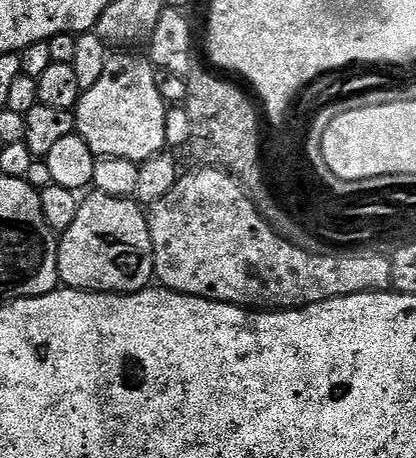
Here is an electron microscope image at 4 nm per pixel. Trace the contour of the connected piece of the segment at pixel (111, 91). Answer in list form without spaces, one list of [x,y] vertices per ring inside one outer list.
[[[116,53],[106,61],[102,77],[90,89],[82,92],[80,103],[76,107],[76,134],[90,145],[90,149],[101,159],[122,157],[136,164],[146,162],[150,157],[161,154],[166,147],[166,117],[169,108],[164,102],[162,93],[158,93],[156,84],[157,68],[147,58],[139,59],[136,53]]]

